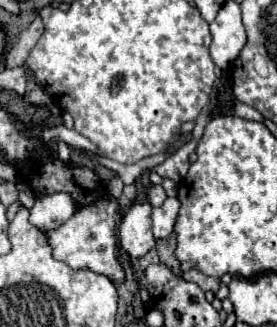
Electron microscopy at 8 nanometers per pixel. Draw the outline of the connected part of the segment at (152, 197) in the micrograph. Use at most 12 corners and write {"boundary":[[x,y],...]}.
{"boundary":[[154,185],[148,191],[152,207],[166,201],[166,191],[162,185]]}

